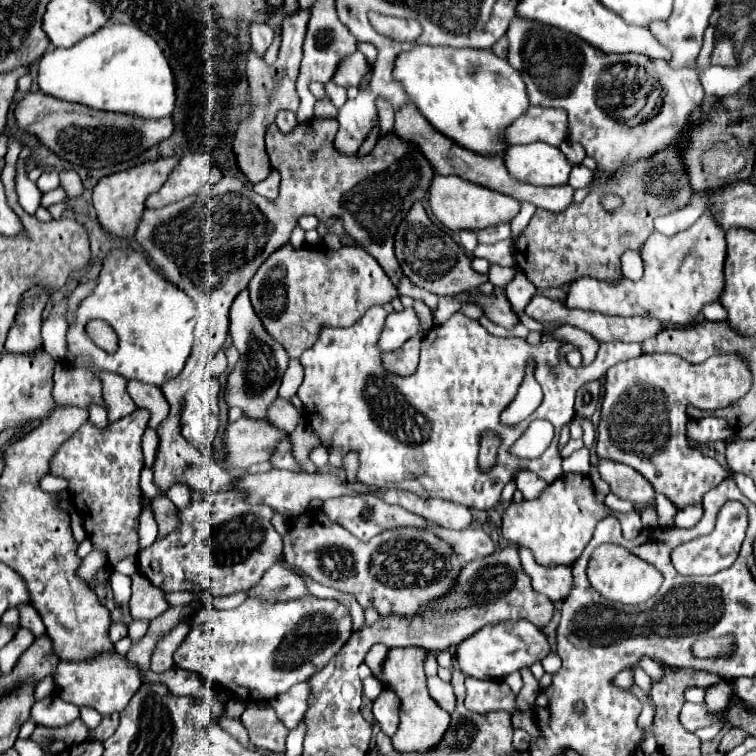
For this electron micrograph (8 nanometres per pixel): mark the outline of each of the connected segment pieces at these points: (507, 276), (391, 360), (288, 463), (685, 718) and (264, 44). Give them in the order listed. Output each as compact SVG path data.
M492 265L490 271L488 271L488 279L492 285L496 287L506 287L512 279L512 273L514 269L512 267L500 267L500 265Z
M420 337L408 339L396 355L382 355L382 365L386 371L394 375L412 375L418 367L418 355L420 355Z
M284 439L284 443L280 443L280 447L276 447L274 455L272 455L272 465L276 469L290 469L290 471L302 471L300 465L296 463L296 459L292 457L292 443L290 439Z
M684 703L682 711L680 711L680 723L682 723L682 725L684 725L684 729L686 729L686 731L690 731L690 733L694 733L696 729L706 727L706 725L710 725L710 723L718 721L718 719L720 719L720 717L716 717L716 715L710 715L710 713L708 713L706 705Z
M252 23L250 25L250 39L252 39L256 53L262 57L266 53L266 49L272 45L274 31L270 27L266 27L264 23Z

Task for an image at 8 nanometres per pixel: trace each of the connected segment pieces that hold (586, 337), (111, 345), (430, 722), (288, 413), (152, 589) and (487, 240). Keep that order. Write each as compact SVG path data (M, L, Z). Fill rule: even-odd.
M524 324L530 331L537 331L540 333L548 333L554 335L558 339L570 342L580 349L582 354L582 367L588 366L596 358L596 354L600 347L600 343L588 332L564 325L558 329L546 330L542 324Z
M90 321L86 329L88 329L88 335L92 337L92 341L98 347L102 347L102 349L106 349L110 353L114 353L118 349L118 337L116 337L114 329L108 323L104 323L104 321Z
M394 647L390 649L384 667L382 667L382 685L392 689L402 705L400 705L400 727L398 733L392 737L392 745L400 753L430 753L444 737L450 715L438 707L438 703L428 695L426 689L426 675L424 675L424 649L418 647Z
M278 397L268 409L268 421L286 433L292 433L292 427L296 427L298 419L300 419L300 413L286 399Z
M132 575L132 599L130 599L130 615L132 619L152 621L162 615L170 603L166 601L166 593L160 587L148 583L144 575Z
M500 225L500 227L486 227L484 231L478 231L478 241L484 243L484 245L492 245L492 243L498 243L502 239L510 239L510 225Z

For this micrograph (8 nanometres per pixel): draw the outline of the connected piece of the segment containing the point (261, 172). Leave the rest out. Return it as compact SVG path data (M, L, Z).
M298 9L290 17L284 19L282 47L280 47L280 55L278 55L274 65L266 65L252 48L247 52L246 75L250 91L252 91L252 111L250 111L248 119L244 121L244 127L240 127L236 131L234 141L232 141L232 151L234 151L234 157L236 157L238 169L246 175L246 179L252 185L264 181L272 171L272 165L268 161L268 153L264 149L264 133L266 133L268 125L274 123L276 113L280 109L290 109L293 112L298 110L300 99L298 99L294 85L296 85L296 77L298 77L298 67L300 67L300 61L302 61L302 43L304 43L304 37L306 37L308 19L310 19L310 9Z

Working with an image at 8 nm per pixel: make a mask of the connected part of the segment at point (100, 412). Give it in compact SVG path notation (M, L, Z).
M92 405L88 413L90 413L90 421L92 421L96 427L100 427L100 429L106 429L106 427L110 425L110 421L108 421L108 413L106 413L102 407L98 407L98 405Z

